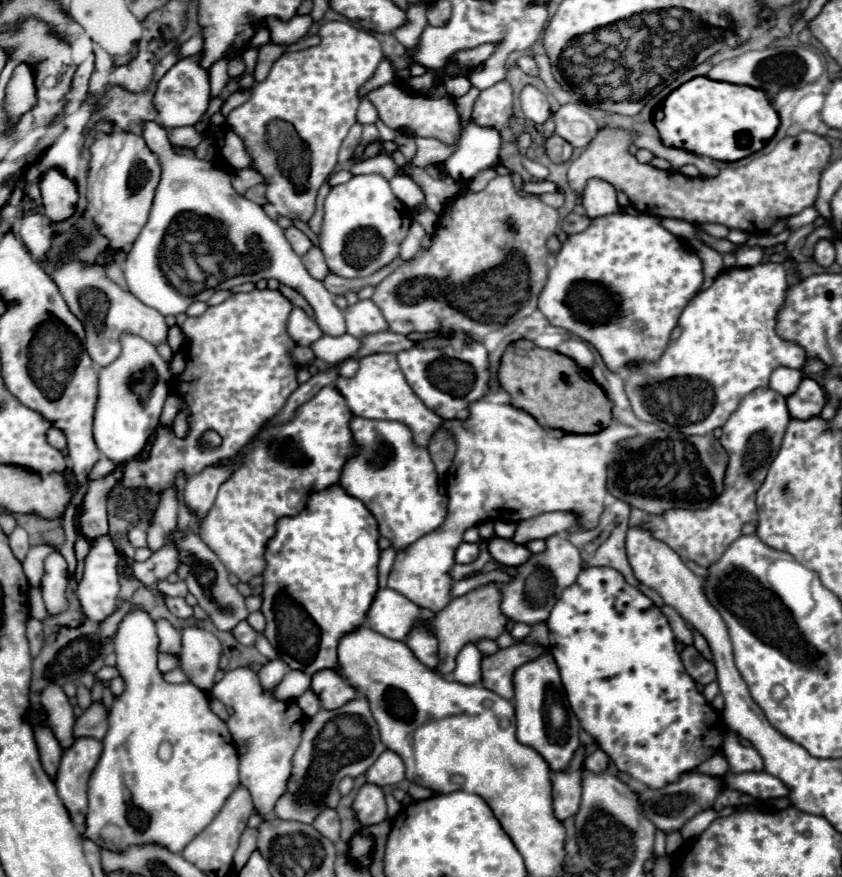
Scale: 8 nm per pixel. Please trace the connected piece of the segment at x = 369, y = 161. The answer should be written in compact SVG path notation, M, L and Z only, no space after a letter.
M380 154L380 156L372 156L372 158L366 158L366 160L358 162L358 164L354 164L350 168L350 172L352 174L380 174L386 180L390 180L396 174L396 164L394 164L394 160L390 156Z

